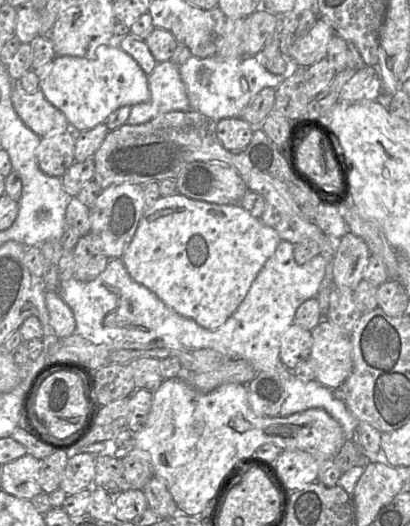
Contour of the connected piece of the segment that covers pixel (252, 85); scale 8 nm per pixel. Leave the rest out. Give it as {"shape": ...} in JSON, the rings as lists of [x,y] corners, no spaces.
{"shape":[[[192,55],[178,69],[189,99],[190,110],[199,112],[215,122],[239,117],[243,108],[261,89],[275,89],[284,79],[284,76],[270,73],[255,56],[223,59],[218,55],[207,58]]]}

